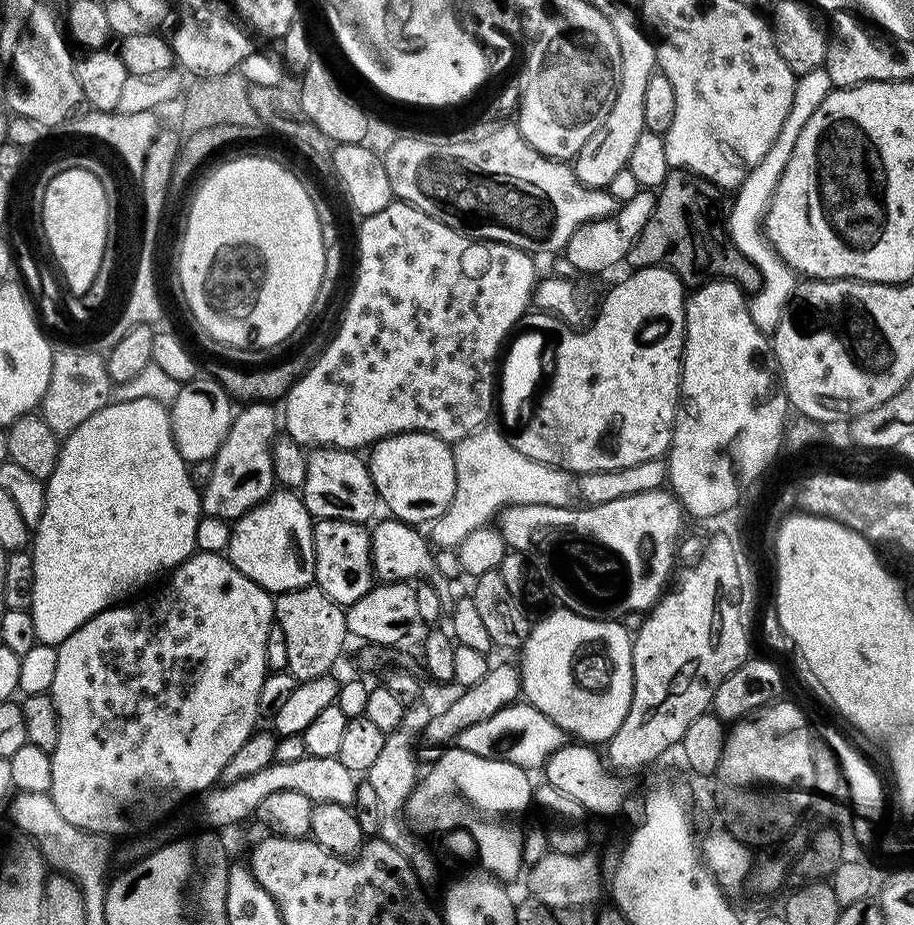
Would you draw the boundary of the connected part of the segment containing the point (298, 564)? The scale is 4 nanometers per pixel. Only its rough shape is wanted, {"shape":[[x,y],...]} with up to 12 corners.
{"shape":[[276,490],[231,525],[226,555],[270,593],[316,578],[314,517]]}

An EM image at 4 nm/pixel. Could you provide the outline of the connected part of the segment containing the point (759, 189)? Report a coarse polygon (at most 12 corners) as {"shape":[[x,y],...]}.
{"shape":[[824,67],[799,73],[790,114],[726,212],[726,231],[762,232],[776,183],[814,110],[834,91]]}

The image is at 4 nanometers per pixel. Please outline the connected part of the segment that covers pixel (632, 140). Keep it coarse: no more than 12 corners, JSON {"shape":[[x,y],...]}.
{"shape":[[628,8],[620,51],[604,119],[574,158],[576,183],[607,189],[646,130],[656,44]]}

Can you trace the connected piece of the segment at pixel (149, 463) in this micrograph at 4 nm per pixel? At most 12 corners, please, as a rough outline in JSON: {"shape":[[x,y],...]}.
{"shape":[[169,409],[63,437],[30,540],[58,646],[197,551]]}

